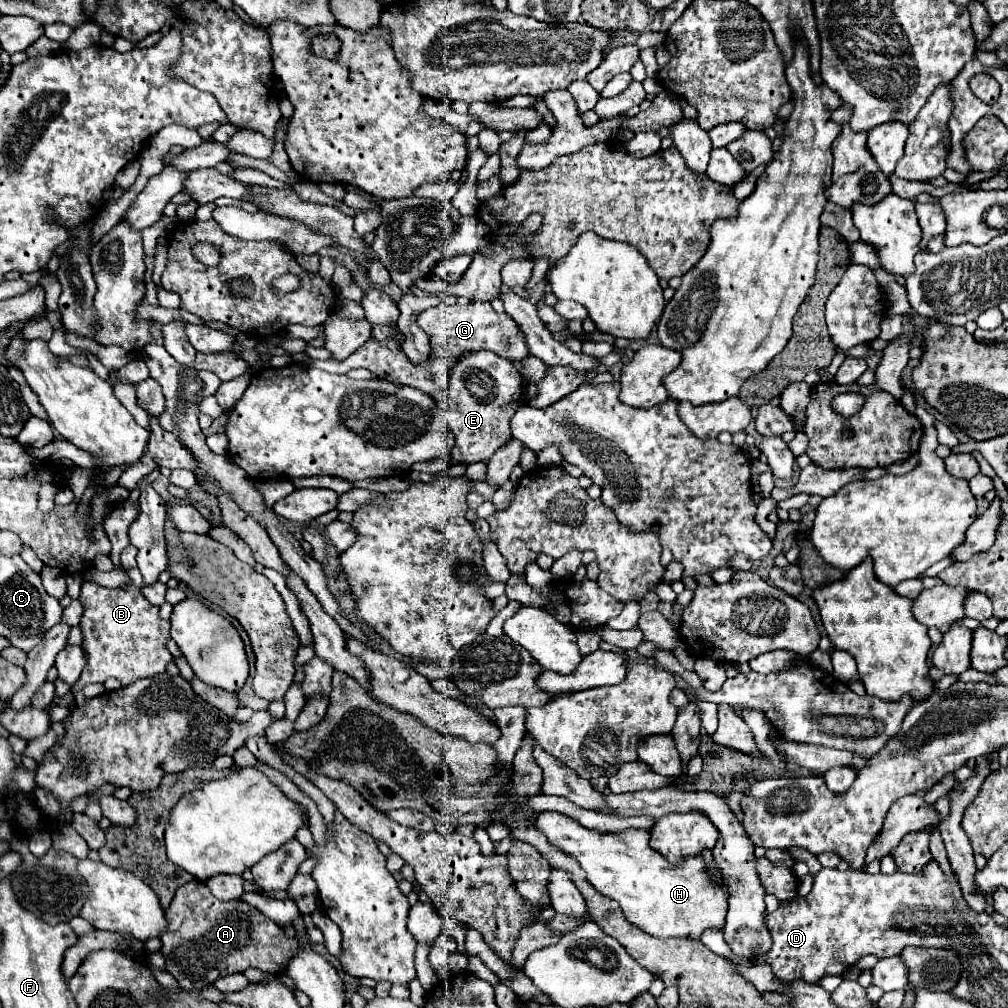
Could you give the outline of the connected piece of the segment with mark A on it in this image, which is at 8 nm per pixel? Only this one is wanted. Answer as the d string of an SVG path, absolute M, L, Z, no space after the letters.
M197 880L177 890L171 906L165 910L165 918L169 928L161 936L161 954L165 958L165 970L183 990L201 990L221 976L247 968L281 974L299 948L299 942L293 936L287 936L271 918L243 900L217 900L209 888Z

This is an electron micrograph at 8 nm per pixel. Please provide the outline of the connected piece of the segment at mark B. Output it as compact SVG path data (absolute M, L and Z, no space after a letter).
M91 582L81 584L81 596L79 602L83 604L83 616L81 616L81 634L83 634L83 652L87 652L87 664L81 672L79 682L71 688L73 694L77 694L85 684L105 682L107 678L117 678L123 686L129 686L141 678L151 678L155 674L163 674L165 666L173 660L169 654L165 642L169 640L169 620L159 618L159 606L153 606L143 594L141 588L137 588L133 582L121 588L103 588Z

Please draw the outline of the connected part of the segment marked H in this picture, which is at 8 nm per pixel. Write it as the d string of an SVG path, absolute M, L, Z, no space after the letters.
M541 812L537 828L547 840L573 856L587 872L587 880L603 896L619 902L627 920L655 938L701 938L709 928L721 930L727 914L727 888L715 880L699 856L691 856L681 864L671 864L649 846L647 830L623 830L601 834L583 828L575 820L559 812Z

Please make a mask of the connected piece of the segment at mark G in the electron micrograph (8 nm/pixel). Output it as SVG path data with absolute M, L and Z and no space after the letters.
M467 302L467 304L455 304L455 306L439 304L439 306L419 312L415 322L429 336L429 344L431 344L429 358L421 364L413 364L405 356L405 352L397 344L397 338L387 338L385 342L379 342L379 340L373 340L373 336L371 336L367 340L367 344L363 344L359 350L355 350L349 358L345 358L341 362L313 360L313 366L321 368L325 372L331 372L331 374L347 374L351 368L367 368L381 380L403 384L403 386L413 386L417 390L427 392L437 402L443 402L447 398L449 372L463 354L489 350L511 362L523 362L531 356L525 336L519 330L519 326L515 324L515 320L507 314L497 314L489 302Z

